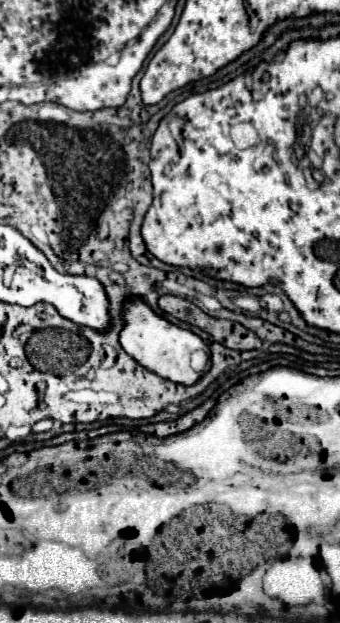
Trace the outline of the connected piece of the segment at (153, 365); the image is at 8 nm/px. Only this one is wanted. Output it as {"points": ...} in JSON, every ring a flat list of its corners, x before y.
{"points":[[140,297,124,299,122,319,124,319,124,327,120,331,120,345,138,365,146,367,148,371,152,371,168,381,182,383,182,385,192,385,200,379,202,373,198,373,190,367,190,355,196,349,208,351,208,345,198,335,194,335,192,331,182,329,182,327,170,323,168,319,156,315,150,309,150,305]]}

